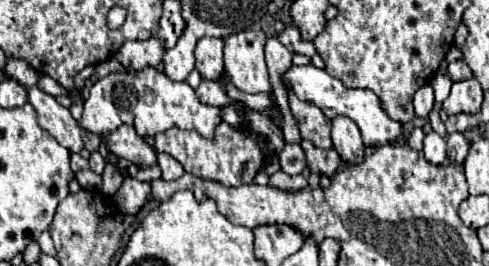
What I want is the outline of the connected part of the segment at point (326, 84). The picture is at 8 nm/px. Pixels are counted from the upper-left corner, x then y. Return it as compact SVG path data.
M292 65L284 75L282 83L286 91L294 93L302 101L310 101L322 109L322 113L328 119L334 119L336 115L346 115L350 117L362 131L364 145L384 145L390 141L396 141L402 135L402 125L398 121L392 121L380 107L380 99L368 91L368 89L348 89L344 87L338 79L328 75L322 69L316 69L314 65Z

